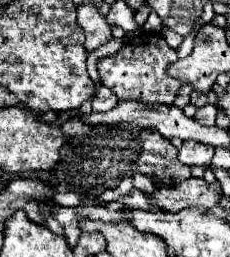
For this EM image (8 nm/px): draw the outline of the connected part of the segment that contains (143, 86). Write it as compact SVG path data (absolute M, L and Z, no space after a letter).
M127 43L117 55L101 59L97 63L97 69L101 83L123 101L139 101L145 105L173 105L181 87L179 79L167 75L167 67L173 61L177 61L177 53L167 43Z

